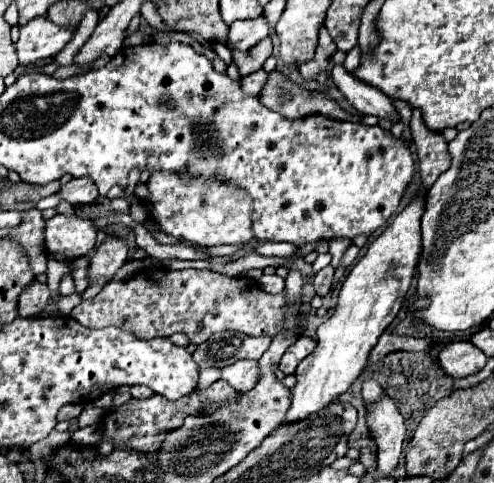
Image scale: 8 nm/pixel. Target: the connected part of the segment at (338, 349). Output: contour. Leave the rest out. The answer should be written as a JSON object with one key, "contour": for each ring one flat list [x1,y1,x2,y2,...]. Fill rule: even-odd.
{"contour":[[416,197,388,229,370,245,368,253,350,271,338,295,334,315,318,327,318,347,296,369,296,385,292,389,292,407,282,425,298,423,312,413,324,409,358,379,368,363,368,355,380,335,396,317,408,289,412,287,414,269,420,257,420,217,424,213,422,197]]}

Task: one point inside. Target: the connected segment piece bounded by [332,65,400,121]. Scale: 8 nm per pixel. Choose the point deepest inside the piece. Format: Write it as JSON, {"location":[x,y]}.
{"location":[368,100]}

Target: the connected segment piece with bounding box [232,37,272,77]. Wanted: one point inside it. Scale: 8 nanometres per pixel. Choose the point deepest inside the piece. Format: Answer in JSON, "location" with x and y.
{"location":[252,60]}

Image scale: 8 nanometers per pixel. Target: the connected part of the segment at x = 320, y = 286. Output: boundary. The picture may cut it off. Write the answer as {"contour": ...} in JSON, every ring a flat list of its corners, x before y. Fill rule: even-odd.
{"contour":[[328,265,314,276,314,288,317,295,323,297,331,290,335,269]]}

